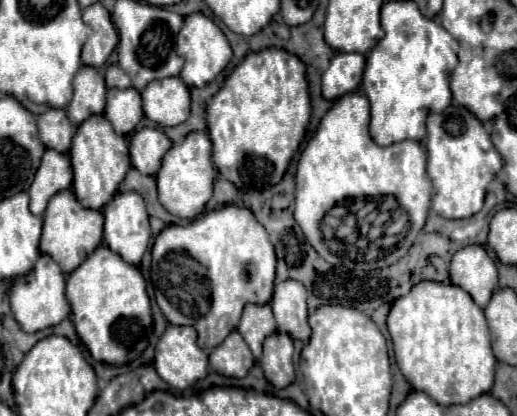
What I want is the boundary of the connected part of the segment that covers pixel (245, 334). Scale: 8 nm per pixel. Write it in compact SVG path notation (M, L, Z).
M248 304L244 308L242 320L238 324L238 332L242 332L242 338L250 346L256 360L262 356L262 344L264 340L276 332L276 320L272 316L272 308L268 304Z

